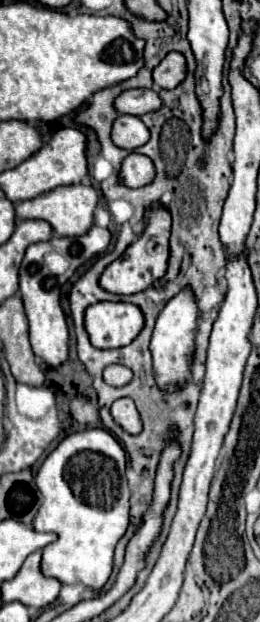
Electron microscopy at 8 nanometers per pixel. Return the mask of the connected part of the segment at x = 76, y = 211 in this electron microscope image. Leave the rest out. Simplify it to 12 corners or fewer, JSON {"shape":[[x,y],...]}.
{"shape":[[64,185],[16,203],[18,219],[44,219],[58,237],[94,225],[92,185]]}

